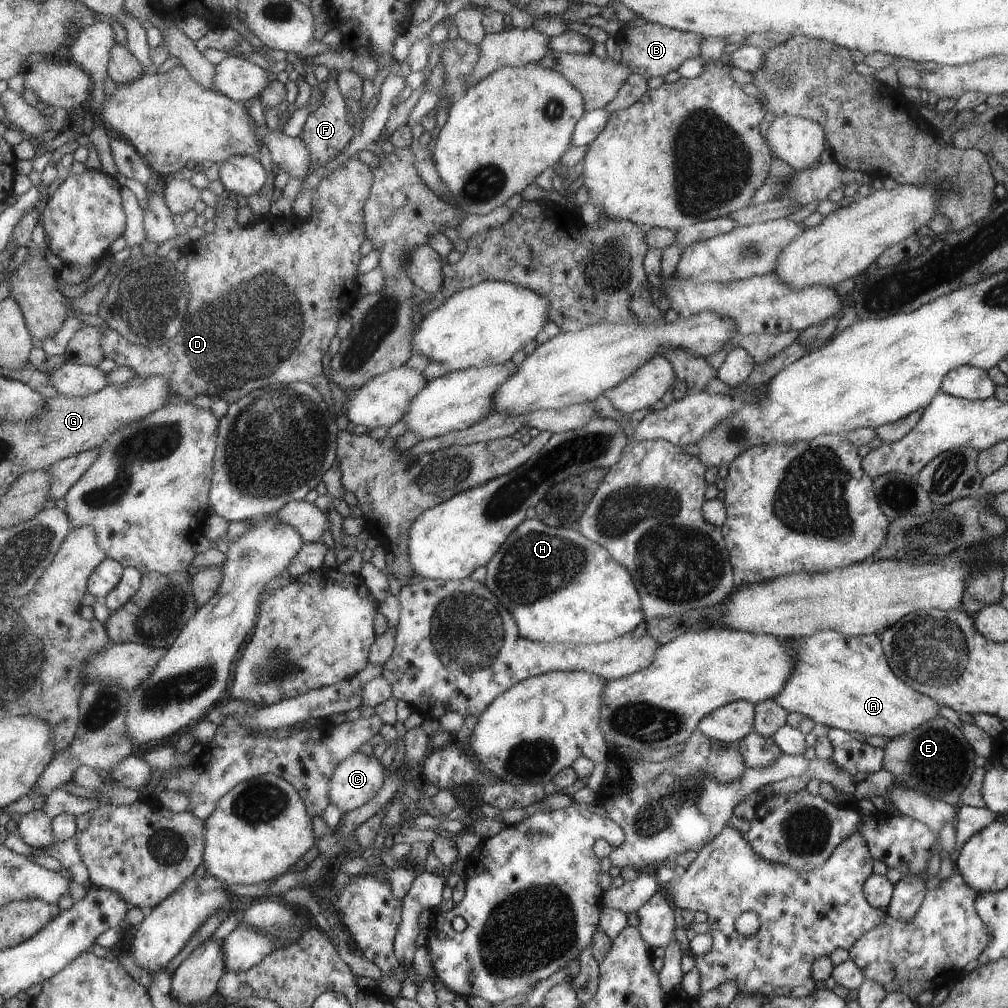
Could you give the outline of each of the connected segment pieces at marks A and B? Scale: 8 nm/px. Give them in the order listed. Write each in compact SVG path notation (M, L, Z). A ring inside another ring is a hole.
M822 630L814 632L811 636L786 638L785 648L793 652L793 672L789 674L789 680L785 682L781 692L771 700L788 713L799 712L810 718L814 724L823 724L845 732L883 736L885 741L895 736L903 736L919 724L939 717L940 705L933 698L912 689L889 668L879 636L845 636L835 631Z
M645 22L641 26L622 29L617 38L620 47L620 62L633 73L641 74L647 79L651 76L665 76L671 70L677 70L680 64L689 58L700 56L699 44L703 36L699 33L667 28L660 24Z

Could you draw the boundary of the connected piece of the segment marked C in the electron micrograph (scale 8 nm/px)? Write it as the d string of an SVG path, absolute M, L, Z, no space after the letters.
M363 753L346 756L329 776L329 802L343 813L367 804L383 786L383 768L377 758Z

